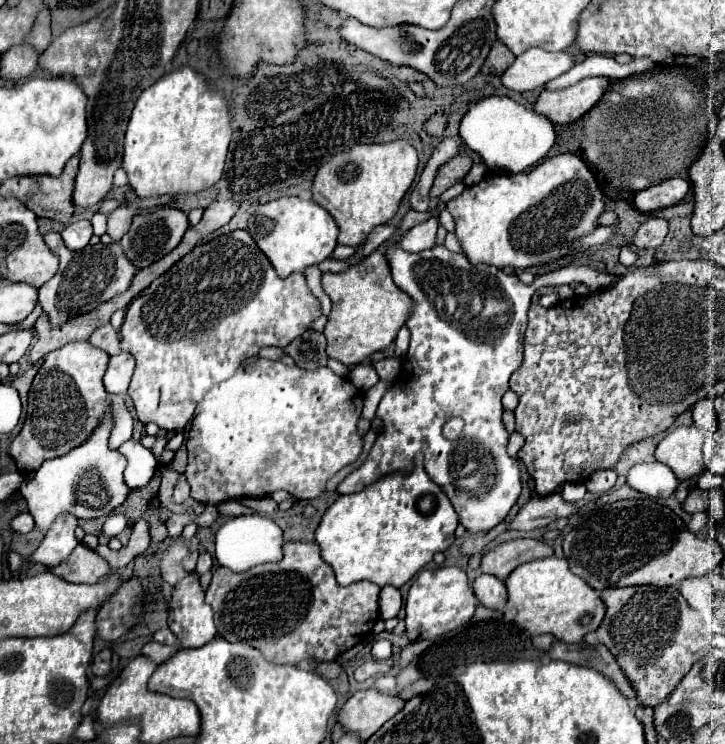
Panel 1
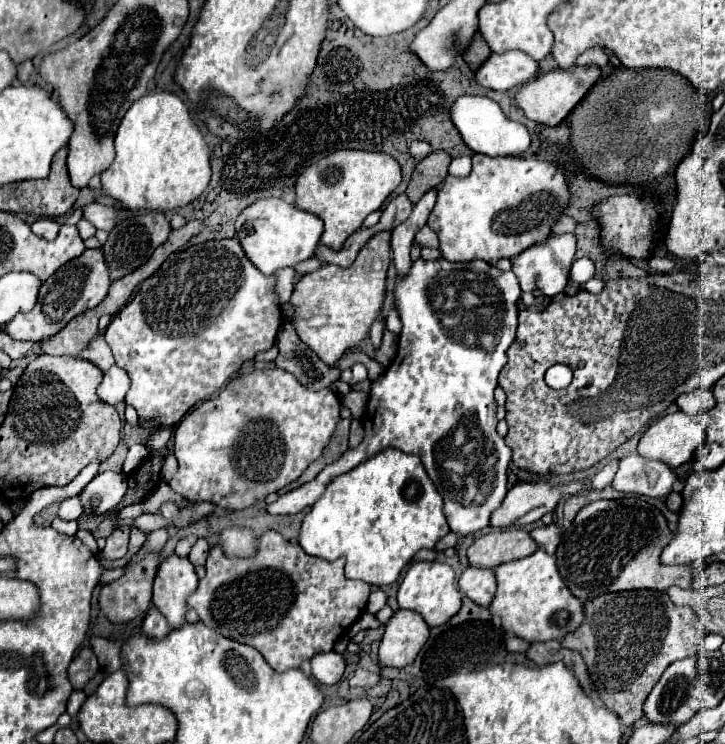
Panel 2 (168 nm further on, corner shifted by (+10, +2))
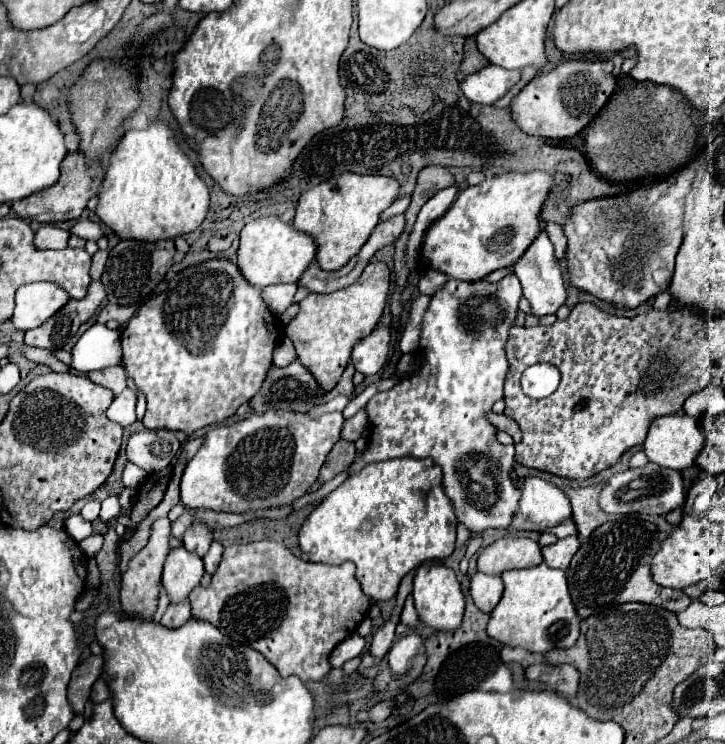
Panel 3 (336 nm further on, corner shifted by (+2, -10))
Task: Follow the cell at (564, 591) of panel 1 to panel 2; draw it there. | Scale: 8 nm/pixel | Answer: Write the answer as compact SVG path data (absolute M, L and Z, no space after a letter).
M536 550L528 558L512 560L496 570L498 590L490 604L492 616L500 618L504 630L512 630L516 636L528 642L548 642L562 640L566 634L574 632L584 620L582 602L566 588L554 556L544 550Z

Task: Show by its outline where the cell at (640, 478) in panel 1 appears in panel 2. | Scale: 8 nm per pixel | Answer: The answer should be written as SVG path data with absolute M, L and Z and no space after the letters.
M626 456L620 460L612 486L618 492L644 494L650 498L666 498L672 492L674 480L676 476L666 464L646 460L642 456Z

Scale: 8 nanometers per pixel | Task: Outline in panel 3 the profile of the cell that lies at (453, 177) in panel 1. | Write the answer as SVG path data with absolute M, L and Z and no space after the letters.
M426 166L418 172L418 182L416 182L416 188L412 194L412 202L404 212L404 218L406 218L404 234L410 234L410 230L416 222L416 216L418 216L420 208L428 202L428 198L432 198L438 190L442 190L450 184L454 184L454 176L444 166Z

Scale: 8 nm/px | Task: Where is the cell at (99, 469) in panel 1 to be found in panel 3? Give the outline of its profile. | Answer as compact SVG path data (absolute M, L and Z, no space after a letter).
M108 496L108 498L102 502L100 518L102 518L104 522L108 522L108 520L116 518L120 512L122 512L122 508L120 508L120 504L118 504L118 496Z

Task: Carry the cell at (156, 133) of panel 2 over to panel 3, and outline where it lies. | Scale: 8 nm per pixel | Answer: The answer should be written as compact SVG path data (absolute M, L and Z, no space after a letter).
M150 122L148 128L130 130L122 136L116 150L112 152L102 188L98 190L98 206L96 216L122 240L174 240L188 232L194 232L208 214L208 186L200 180L188 156L178 148L174 140L174 132L164 122Z

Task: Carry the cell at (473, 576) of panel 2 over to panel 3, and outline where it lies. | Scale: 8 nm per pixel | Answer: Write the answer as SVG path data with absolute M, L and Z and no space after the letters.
M476 572L470 582L470 596L482 612L492 612L502 598L502 578Z

